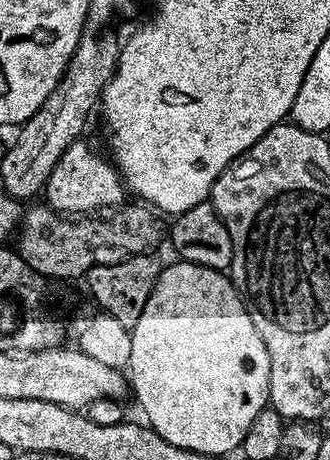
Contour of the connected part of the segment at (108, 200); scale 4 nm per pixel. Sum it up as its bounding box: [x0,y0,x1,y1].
[43,139,127,214]

